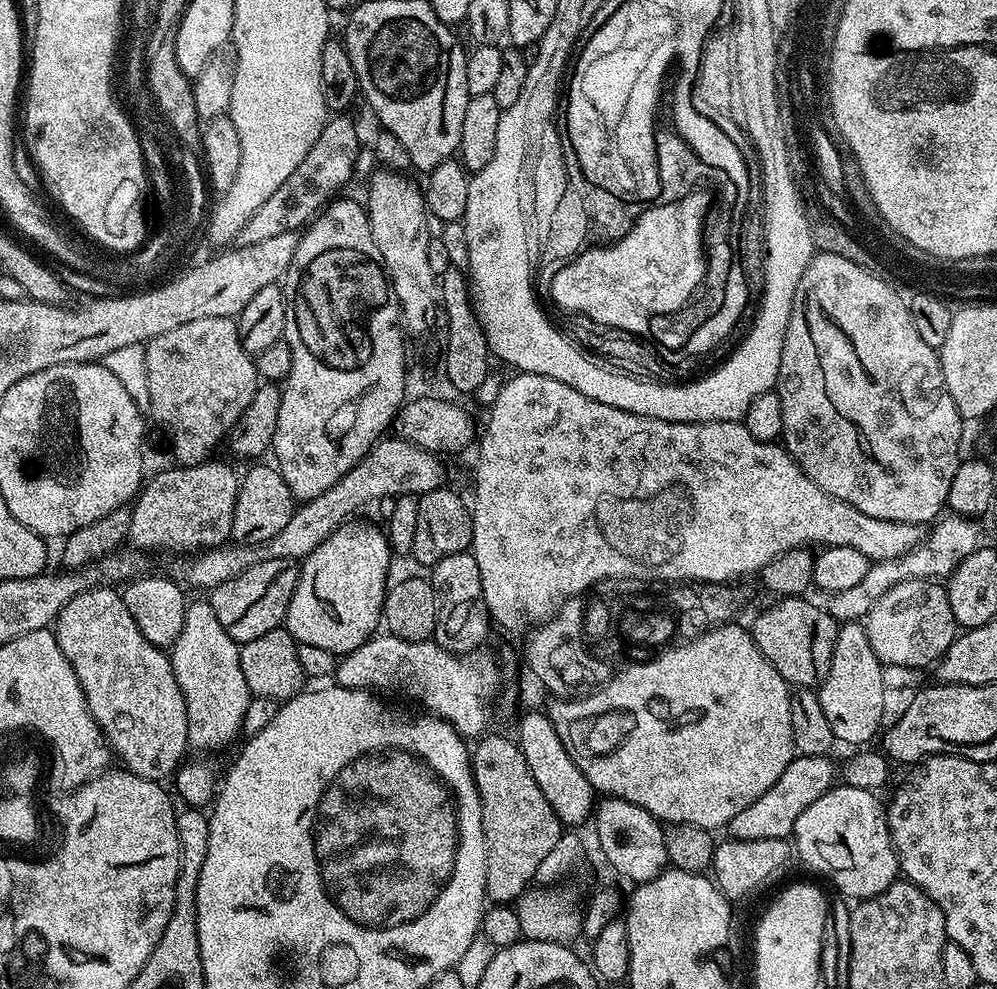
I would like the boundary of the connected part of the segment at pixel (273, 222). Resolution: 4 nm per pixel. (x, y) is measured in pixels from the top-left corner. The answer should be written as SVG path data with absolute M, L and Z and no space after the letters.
M338 114L333 120L327 121L322 133L315 140L305 158L298 164L298 169L290 174L285 183L278 186L273 194L254 212L245 226L236 235L235 243L238 246L254 245L262 242L263 239L274 238L275 235L286 232L299 231L303 229L324 207L325 204L335 195L334 191L340 189L349 179L354 176L355 162L361 145L356 135L356 128L353 119L346 114Z

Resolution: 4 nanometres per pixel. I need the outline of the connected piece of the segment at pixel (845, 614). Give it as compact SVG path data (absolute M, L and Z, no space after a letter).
M948 514L937 519L920 544L914 546L914 550L910 550L898 558L869 563L866 578L862 578L862 582L858 582L858 586L853 586L852 589L845 592L831 593L826 601L828 613L838 622L856 622L867 616L868 611L874 606L874 602L878 602L878 598L882 598L882 594L886 594L886 590L890 590L890 586L898 586L898 582L935 581L937 578L951 576L954 569L962 562L962 558L966 558L966 554L981 547L980 528L976 524L979 523L975 519L955 514Z

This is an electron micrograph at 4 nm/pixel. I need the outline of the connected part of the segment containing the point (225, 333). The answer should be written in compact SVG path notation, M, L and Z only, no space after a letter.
M231 316L194 318L194 322L158 334L143 349L150 381L147 411L168 431L177 465L202 464L209 459L219 444L221 447L226 429L254 398L258 387L256 361L242 350L236 325Z

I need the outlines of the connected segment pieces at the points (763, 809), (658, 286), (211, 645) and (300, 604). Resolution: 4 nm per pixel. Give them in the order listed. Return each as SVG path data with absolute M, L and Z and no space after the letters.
M793 755L790 766L782 770L778 782L762 794L755 802L750 802L746 810L734 814L726 825L726 832L733 840L745 840L746 842L758 842L762 838L774 838L775 840L788 840L794 830L794 822L798 822L798 814L810 806L810 802L822 798L833 788L838 780L838 768L831 764L828 756L801 756Z
M661 206L658 211L652 212L652 216L644 216L644 220L640 220L640 224L636 224L636 232L632 232L632 240L624 240L624 244L616 244L616 248L604 248L604 252L591 252L588 256L584 256L584 260L576 260L576 264L580 264L580 268L564 268L564 272L560 275L554 275L550 282L552 293L554 294L554 302L559 302L563 308L578 314L586 314L586 318L594 318L594 322L598 322L602 326L610 326L615 328L617 333L627 334L632 338L639 338L642 335L642 326L650 324L652 320L658 320L663 316L663 312L668 309L675 309L677 306L689 303L692 299L692 292L701 283L700 271L705 271L706 256L699 250L700 240L697 240L697 233L701 232L700 225L700 208L675 208L668 209L667 206Z
M207 599L196 600L187 605L182 618L182 630L178 633L176 641L170 645L170 659L172 669L174 670L174 678L178 678L178 686L182 690L182 698L186 702L186 722L188 723L188 746L189 749L197 748L200 752L220 752L227 744L232 744L236 740L236 735L241 735L244 727L244 719L246 718L246 710L248 703L254 699L251 692L246 686L246 677L242 675L242 662L240 661L240 645L236 643L234 638L230 638L230 634L226 634L226 630L222 630L222 622L218 622L218 617L215 616L211 603Z
M354 522L341 524L334 534L326 538L326 542L322 542L322 546L318 546L309 556L304 557L299 565L300 577L296 589L290 598L288 612L284 616L288 633L297 644L330 650L337 658L358 650L358 646L372 639L377 631L376 623L381 623L385 593L390 587L388 567L394 559L394 553L388 547L387 535L381 529L379 532L372 524L352 523Z

